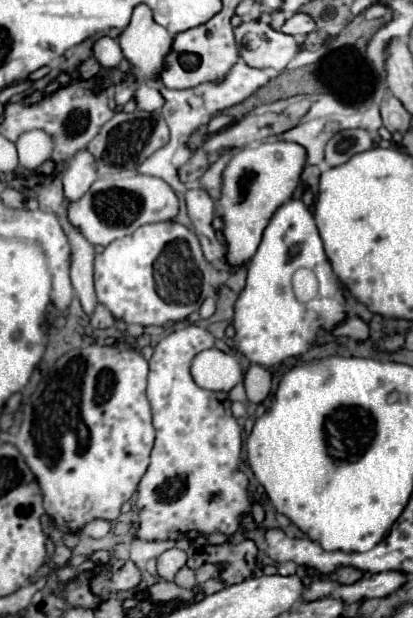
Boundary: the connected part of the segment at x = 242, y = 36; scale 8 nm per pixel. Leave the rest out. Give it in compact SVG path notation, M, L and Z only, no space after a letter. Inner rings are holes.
M244 20L234 28L234 36L236 36L236 44L240 50L240 58L252 66L252 68L276 68L276 70L284 70L286 64L302 50L300 44L296 44L296 40L284 32L274 30L268 22L264 20Z

